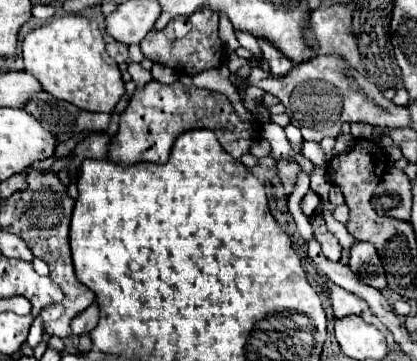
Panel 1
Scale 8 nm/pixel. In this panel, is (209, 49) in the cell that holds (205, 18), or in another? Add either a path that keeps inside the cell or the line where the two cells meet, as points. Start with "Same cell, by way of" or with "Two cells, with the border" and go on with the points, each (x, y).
Same cell, by way of (204, 34)

